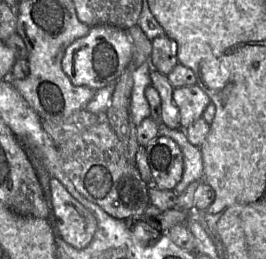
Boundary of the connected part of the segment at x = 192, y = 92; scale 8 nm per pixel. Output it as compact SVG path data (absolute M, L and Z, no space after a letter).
M196 84L174 88L173 100L179 108L182 129L201 118L210 103L209 96Z

